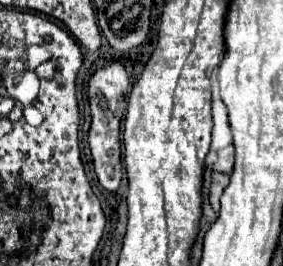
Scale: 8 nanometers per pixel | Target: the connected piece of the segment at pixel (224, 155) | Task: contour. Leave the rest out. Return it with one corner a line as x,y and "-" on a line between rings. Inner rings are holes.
228,145
228,147
218,151
218,159
214,163
214,169
222,171
222,173
230,173
232,165
234,165
234,147

